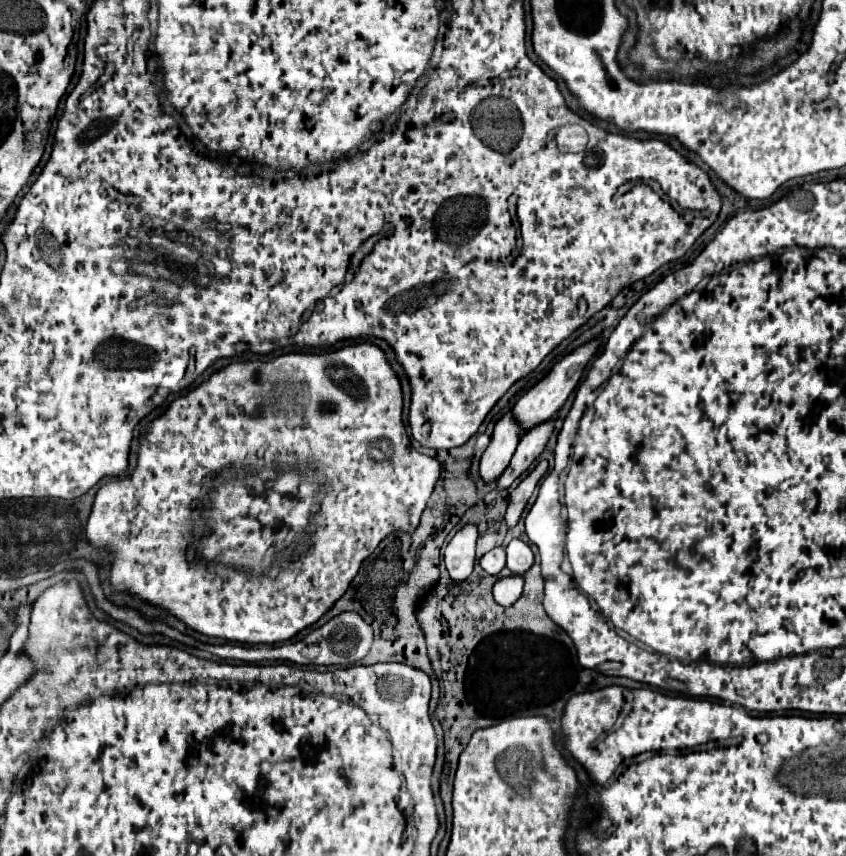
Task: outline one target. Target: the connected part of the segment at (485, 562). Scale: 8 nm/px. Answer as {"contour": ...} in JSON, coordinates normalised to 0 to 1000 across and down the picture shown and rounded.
{"contour":[[[584,640],[584,643],[574,645],[567,652],[567,661],[572,664],[572,668],[577,668],[582,673],[589,673],[591,666],[598,661],[598,645],[596,645],[596,640]]]}

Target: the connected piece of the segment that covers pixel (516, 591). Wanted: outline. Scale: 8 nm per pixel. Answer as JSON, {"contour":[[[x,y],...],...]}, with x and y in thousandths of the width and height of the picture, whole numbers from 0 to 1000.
{"contour":[[[600,673],[600,675],[591,675],[584,682],[584,701],[591,708],[605,708],[615,696],[617,696],[617,685],[619,678],[615,673]]]}

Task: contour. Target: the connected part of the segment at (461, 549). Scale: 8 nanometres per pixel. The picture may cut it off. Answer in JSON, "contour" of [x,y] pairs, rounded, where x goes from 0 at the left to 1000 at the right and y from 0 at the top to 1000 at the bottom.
{"contour":[[[553,612],[527,638],[525,657],[527,657],[530,671],[537,680],[548,680],[558,671],[558,664],[563,657],[563,650],[560,650],[563,629],[565,629],[563,614]]]}

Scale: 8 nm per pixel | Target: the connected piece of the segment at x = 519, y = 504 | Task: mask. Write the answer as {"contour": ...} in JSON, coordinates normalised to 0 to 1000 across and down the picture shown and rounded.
{"contour":[[[638,537],[634,542],[634,547],[612,565],[612,570],[608,570],[603,575],[603,589],[600,589],[600,596],[598,596],[600,617],[608,617],[612,612],[612,607],[615,607],[615,603],[617,603],[617,598],[619,598],[619,593],[622,593],[622,589],[624,589],[629,575],[631,575],[631,570],[634,570],[634,565],[645,554],[645,549],[648,549],[648,540]]]}

